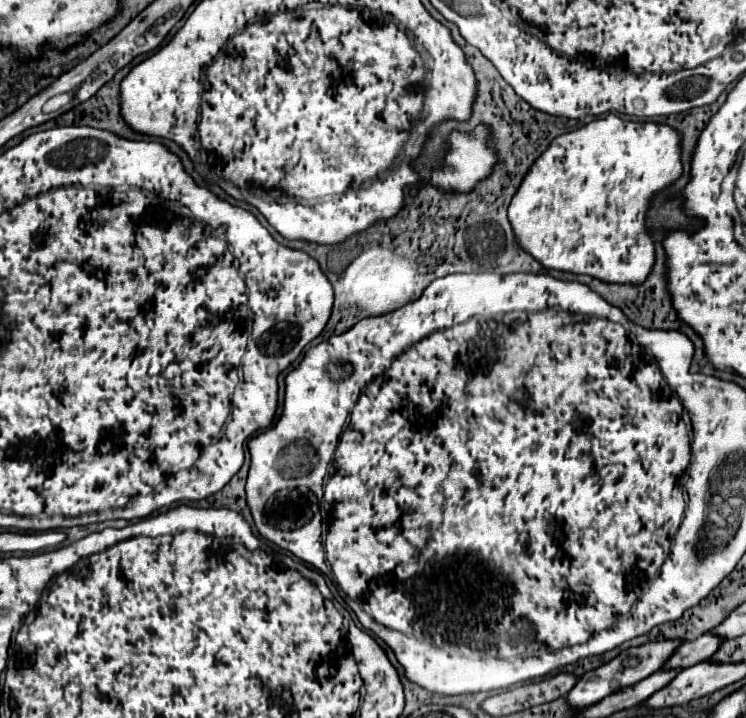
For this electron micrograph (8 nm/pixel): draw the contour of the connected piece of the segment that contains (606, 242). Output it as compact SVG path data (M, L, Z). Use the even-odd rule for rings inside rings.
M616 115L558 137L534 161L512 199L508 219L516 229L516 239L546 269L586 273L612 283L644 281L654 263L654 239L642 225L642 217L646 215L650 197L680 177L682 163L678 153L680 135L668 125L624 121Z

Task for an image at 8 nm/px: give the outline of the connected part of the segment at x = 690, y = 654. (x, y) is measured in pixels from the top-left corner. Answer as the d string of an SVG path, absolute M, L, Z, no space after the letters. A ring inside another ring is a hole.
M706 633L706 635L702 635L702 637L694 639L694 641L686 641L668 659L668 663L664 665L664 669L672 669L672 667L686 669L686 667L692 667L692 665L696 665L696 663L712 657L720 649L722 643L724 643L724 639L722 637L716 637L712 633Z

